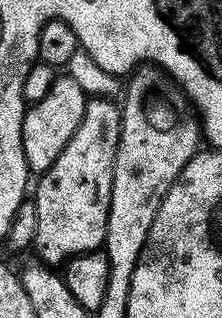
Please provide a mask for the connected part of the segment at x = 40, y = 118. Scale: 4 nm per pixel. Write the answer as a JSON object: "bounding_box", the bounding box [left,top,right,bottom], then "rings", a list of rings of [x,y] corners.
{"bounding_box":[21,75,86,175],"rings":[[[67,75],[54,76],[51,91],[43,95],[36,103],[30,104],[25,110],[25,118],[21,124],[21,134],[23,135],[23,155],[29,164],[30,174],[40,175],[63,155],[63,147],[71,143],[71,135],[79,128],[79,123],[83,123],[83,111],[86,103],[85,92],[75,79]]]}

